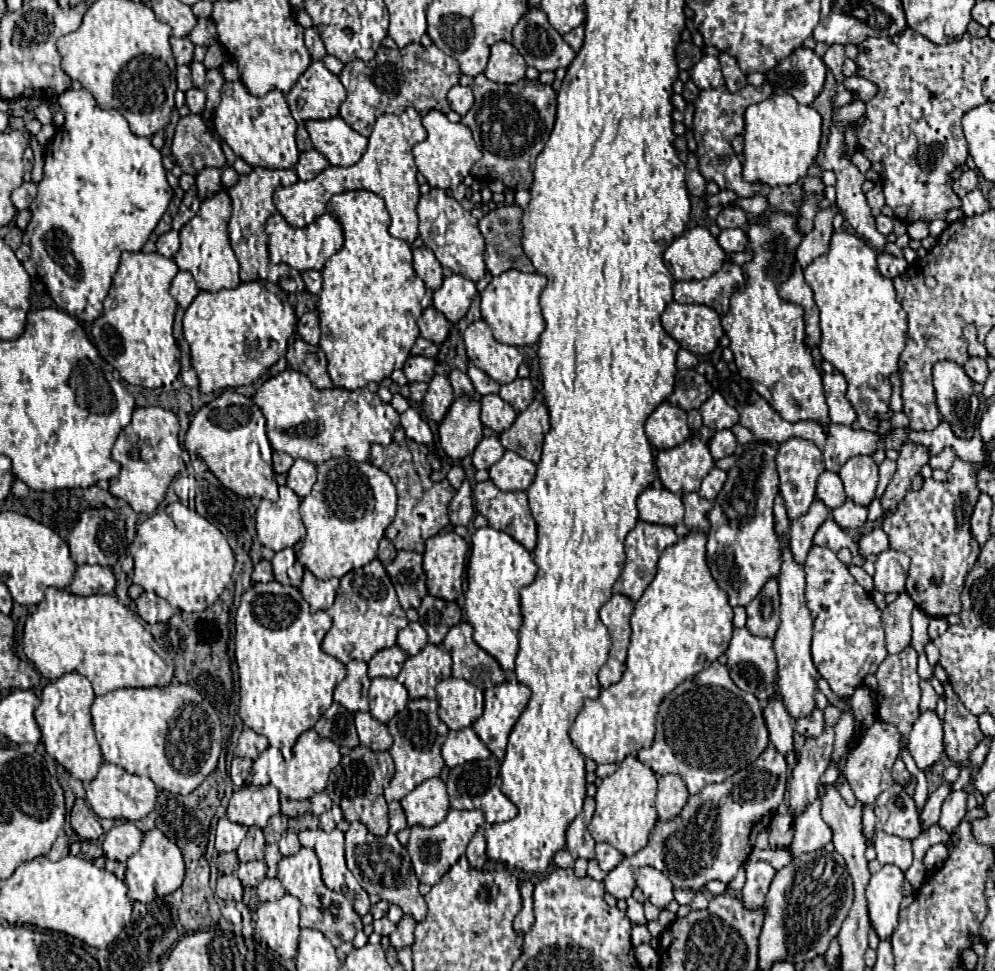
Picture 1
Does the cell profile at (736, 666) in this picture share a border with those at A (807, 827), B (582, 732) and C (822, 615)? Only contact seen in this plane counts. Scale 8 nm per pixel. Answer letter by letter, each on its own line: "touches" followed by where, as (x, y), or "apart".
A: apart
B: touches (729, 640)
C: apart

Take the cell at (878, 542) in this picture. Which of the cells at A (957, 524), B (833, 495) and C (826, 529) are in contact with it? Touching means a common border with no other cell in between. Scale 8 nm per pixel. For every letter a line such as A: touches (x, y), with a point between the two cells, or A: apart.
A: touches (885, 533)
B: apart
C: touches (858, 552)

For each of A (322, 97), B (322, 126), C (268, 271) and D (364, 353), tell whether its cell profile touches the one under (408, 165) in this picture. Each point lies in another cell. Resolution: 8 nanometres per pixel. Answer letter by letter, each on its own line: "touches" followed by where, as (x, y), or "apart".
A: apart
B: touches (354, 163)
C: touches (273, 200)
D: touches (385, 207)

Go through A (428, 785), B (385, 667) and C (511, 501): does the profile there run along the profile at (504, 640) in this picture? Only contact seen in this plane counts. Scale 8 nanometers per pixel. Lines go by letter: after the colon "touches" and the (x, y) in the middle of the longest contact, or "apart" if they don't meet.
A: apart
B: apart
C: touches (511, 537)

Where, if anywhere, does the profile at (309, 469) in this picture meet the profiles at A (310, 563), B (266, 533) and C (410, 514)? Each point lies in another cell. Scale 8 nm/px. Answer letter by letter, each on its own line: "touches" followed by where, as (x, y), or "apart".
A: touches (313, 484)
B: touches (293, 491)
C: apart

